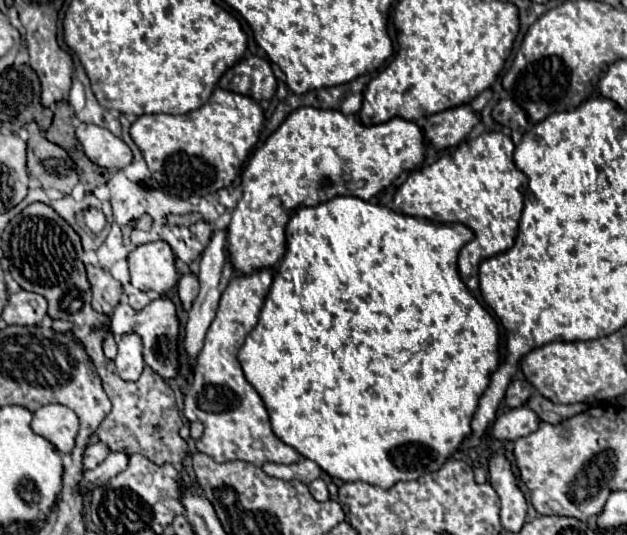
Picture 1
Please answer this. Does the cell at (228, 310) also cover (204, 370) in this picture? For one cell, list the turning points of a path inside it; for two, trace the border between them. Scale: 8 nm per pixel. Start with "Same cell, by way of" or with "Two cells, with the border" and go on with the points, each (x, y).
Same cell, by way of (221, 335), (207, 361)

